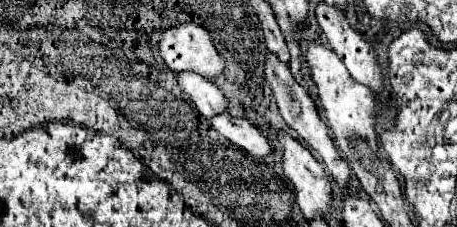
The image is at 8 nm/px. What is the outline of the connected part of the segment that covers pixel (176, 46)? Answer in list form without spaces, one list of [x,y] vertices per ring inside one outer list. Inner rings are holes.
[[[193,22],[165,28],[157,48],[163,62],[173,72],[191,70],[205,78],[215,78],[225,66],[213,46],[211,34]]]

